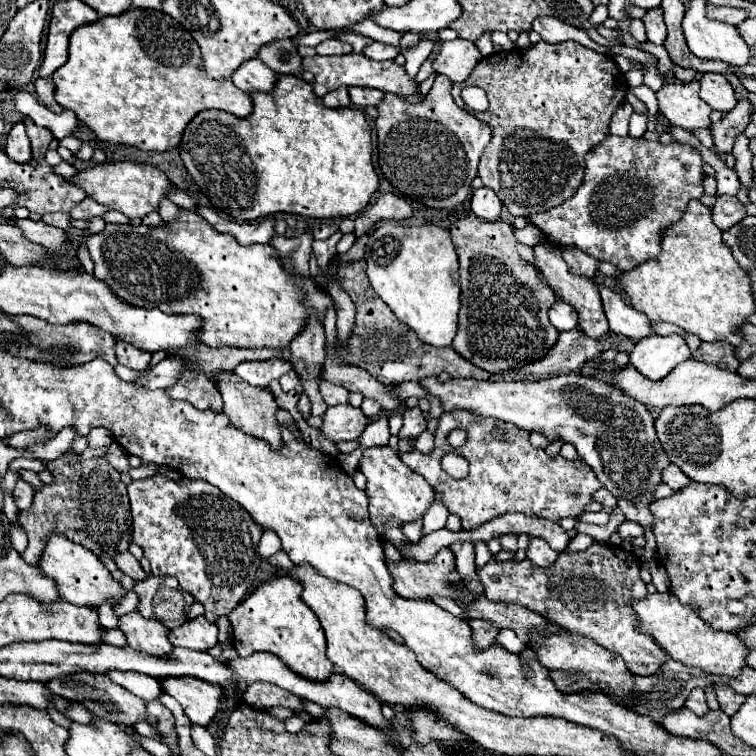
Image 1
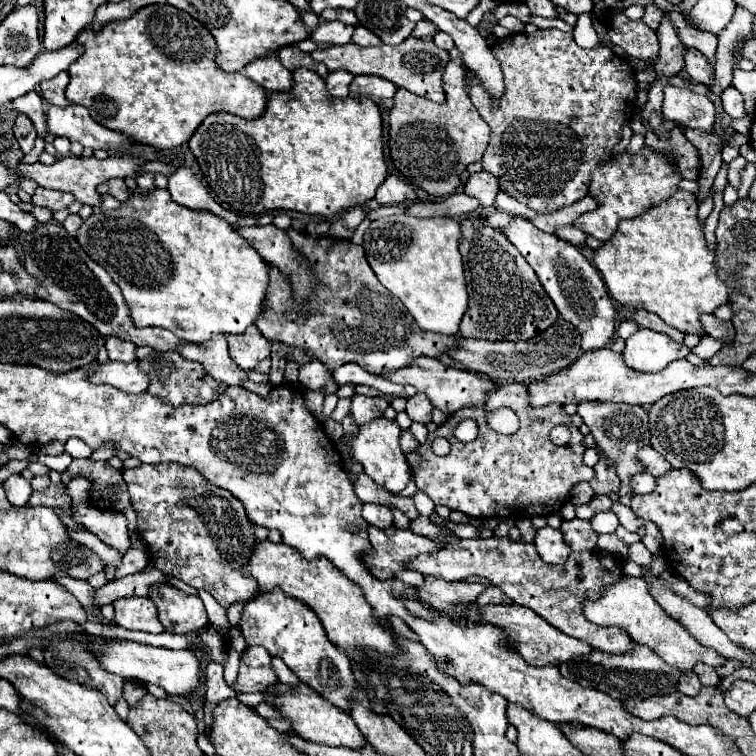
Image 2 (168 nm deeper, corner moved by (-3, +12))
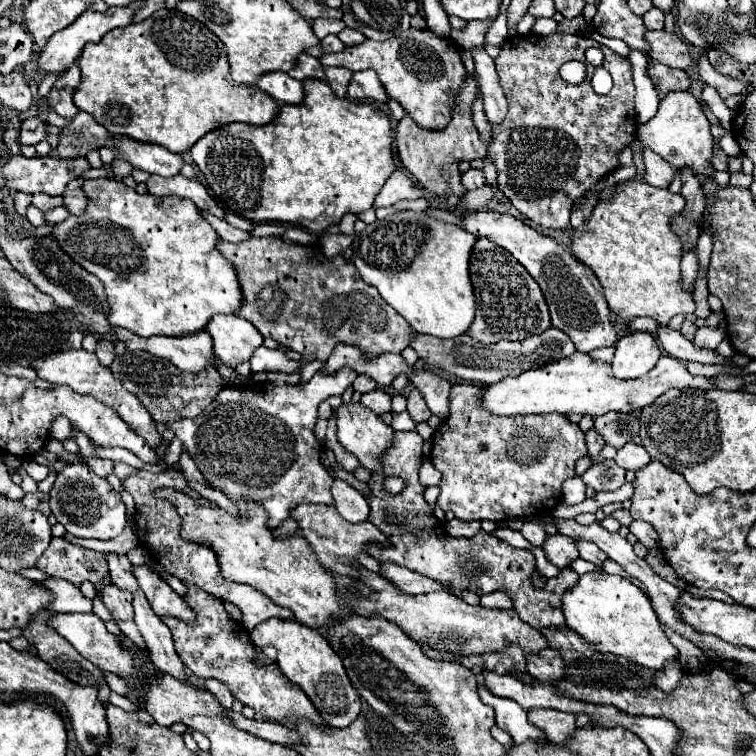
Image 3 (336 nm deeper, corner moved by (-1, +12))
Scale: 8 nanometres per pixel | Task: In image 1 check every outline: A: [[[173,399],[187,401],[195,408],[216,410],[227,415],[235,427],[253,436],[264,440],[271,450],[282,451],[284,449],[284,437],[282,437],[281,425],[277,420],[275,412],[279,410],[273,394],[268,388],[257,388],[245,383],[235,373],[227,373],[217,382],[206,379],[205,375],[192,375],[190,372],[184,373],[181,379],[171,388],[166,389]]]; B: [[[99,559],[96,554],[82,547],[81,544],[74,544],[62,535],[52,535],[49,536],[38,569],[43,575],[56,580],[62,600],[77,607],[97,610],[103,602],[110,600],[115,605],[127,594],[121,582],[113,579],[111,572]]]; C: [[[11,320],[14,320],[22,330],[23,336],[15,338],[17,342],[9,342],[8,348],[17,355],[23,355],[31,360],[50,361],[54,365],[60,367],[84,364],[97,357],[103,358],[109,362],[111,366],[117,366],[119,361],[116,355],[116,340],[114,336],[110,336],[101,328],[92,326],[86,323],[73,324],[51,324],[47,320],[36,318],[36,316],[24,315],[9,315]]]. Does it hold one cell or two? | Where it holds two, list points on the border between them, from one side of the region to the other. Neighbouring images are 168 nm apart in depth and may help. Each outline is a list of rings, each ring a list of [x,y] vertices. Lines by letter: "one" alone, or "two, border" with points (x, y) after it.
A: two, border (216, 382), (216, 388), (223, 402), (222, 410)
B: one
C: one

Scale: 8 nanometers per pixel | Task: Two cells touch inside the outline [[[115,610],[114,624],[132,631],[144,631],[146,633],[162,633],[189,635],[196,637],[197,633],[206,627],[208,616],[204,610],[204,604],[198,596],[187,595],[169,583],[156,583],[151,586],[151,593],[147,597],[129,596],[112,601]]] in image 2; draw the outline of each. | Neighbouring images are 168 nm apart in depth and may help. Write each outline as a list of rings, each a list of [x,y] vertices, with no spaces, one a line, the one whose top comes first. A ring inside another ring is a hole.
[[[169,583],[152,585],[147,598],[156,606],[158,620],[169,634],[196,637],[209,624],[202,600],[197,595],[185,594]]]
[[[129,596],[112,601],[115,610],[114,624],[132,631],[144,631],[146,633],[162,633],[164,628],[158,620],[156,606],[147,597]]]

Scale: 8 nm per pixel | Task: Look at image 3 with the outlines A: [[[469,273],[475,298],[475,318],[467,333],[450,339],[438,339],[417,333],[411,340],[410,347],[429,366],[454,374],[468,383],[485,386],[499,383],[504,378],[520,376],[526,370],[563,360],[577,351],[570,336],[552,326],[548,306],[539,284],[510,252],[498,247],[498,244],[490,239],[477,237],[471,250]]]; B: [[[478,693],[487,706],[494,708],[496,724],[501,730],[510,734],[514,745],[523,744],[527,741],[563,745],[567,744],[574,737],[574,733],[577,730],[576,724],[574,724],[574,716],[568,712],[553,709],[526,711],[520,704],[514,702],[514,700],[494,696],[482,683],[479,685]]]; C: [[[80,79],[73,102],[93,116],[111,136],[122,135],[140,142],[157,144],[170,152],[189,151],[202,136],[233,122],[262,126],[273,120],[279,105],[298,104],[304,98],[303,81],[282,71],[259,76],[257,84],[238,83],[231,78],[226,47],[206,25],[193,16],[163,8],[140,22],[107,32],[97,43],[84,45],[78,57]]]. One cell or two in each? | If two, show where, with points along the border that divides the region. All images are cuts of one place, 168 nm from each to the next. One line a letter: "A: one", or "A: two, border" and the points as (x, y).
A: two, border (551, 326), (521, 340), (502, 339), (491, 343), (483, 343), (467, 332)
B: two, border (527, 711), (526, 715), (529, 721), (549, 742)
C: two, border (254, 85), (265, 91), (279, 104)

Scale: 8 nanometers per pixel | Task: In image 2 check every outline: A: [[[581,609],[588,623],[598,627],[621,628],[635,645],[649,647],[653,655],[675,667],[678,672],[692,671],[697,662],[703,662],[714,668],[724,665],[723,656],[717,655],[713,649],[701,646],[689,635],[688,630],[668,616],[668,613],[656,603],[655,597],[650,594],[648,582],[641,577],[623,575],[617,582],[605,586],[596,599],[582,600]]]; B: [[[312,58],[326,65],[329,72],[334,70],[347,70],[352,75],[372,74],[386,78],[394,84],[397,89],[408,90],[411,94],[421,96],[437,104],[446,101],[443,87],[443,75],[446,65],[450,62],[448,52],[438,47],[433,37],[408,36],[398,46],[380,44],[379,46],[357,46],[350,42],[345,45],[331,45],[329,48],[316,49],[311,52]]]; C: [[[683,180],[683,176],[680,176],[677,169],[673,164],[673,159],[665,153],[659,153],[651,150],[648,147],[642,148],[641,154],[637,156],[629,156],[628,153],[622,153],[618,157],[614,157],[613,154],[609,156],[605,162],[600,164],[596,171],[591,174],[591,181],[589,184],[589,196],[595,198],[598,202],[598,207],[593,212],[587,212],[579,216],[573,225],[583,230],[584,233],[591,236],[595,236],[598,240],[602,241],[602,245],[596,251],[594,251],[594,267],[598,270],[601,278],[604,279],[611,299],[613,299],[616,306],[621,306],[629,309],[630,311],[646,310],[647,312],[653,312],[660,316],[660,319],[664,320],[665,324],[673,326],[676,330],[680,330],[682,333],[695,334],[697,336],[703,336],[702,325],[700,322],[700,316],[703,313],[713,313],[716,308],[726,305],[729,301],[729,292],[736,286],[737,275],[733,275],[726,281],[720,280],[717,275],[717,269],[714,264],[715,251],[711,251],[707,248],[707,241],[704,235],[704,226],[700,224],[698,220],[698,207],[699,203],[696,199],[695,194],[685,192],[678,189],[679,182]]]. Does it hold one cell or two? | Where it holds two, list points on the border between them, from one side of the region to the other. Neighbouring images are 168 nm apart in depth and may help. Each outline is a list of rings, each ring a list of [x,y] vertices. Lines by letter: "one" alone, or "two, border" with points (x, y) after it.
A: one
B: one
C: two, border (679, 190), (670, 197), (650, 205), (642, 213), (622, 219), (614, 233), (602, 242)

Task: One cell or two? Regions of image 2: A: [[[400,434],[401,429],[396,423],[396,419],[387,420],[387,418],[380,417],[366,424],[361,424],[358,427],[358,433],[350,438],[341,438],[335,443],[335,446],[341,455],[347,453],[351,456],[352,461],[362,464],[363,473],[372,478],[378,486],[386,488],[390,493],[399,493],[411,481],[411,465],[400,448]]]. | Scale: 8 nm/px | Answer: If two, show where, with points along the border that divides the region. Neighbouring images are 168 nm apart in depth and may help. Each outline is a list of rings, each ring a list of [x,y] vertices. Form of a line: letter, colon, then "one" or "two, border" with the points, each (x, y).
A: one

